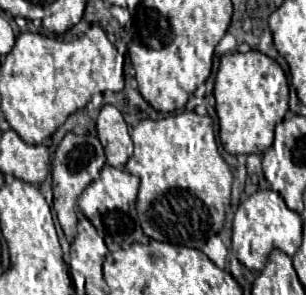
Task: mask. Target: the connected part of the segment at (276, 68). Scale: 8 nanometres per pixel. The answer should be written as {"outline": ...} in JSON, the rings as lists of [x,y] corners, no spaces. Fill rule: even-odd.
{"outline":[[[261,51],[227,53],[215,79],[215,101],[219,115],[219,137],[227,153],[261,155],[273,145],[273,129],[289,109],[289,83],[281,65]]]}

